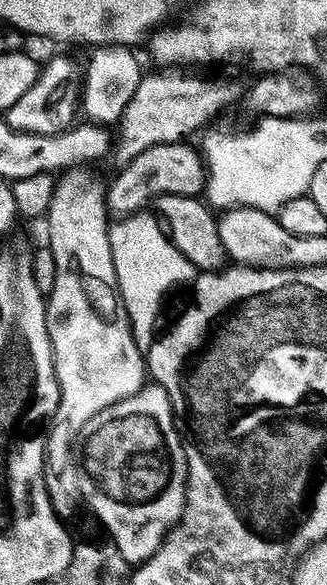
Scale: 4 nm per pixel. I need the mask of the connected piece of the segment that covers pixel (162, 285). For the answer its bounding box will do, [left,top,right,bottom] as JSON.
[108,212,194,348]

